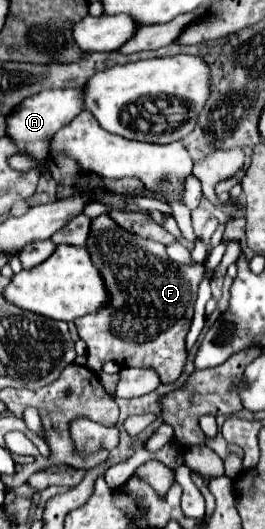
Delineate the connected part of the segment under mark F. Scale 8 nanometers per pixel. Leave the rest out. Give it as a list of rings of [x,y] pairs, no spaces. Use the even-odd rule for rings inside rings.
[[[107,214],[91,220],[87,250],[109,290],[109,302],[97,314],[85,314],[75,320],[79,338],[87,344],[87,368],[99,374],[101,366],[109,360],[119,366],[153,366],[163,384],[175,382],[185,366],[185,338],[205,266],[201,266],[199,276],[195,264],[175,264],[163,244],[133,236]]]

